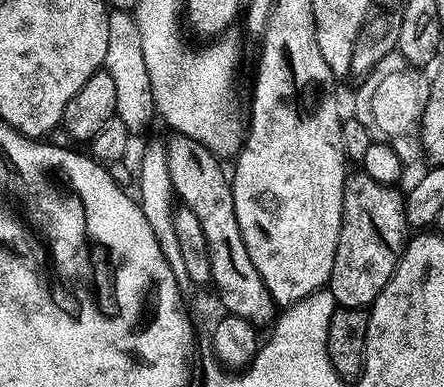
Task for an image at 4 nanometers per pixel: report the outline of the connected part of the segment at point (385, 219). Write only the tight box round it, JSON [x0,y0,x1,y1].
[327,171,407,309]

